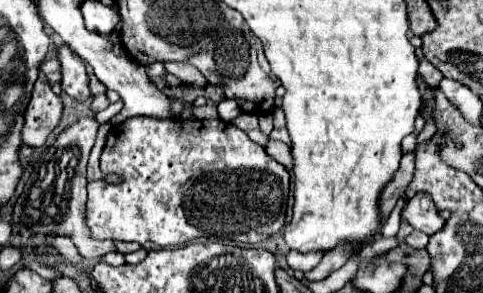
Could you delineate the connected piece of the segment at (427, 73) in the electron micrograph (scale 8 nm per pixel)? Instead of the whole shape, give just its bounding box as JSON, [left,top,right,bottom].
[418,59,443,88]

